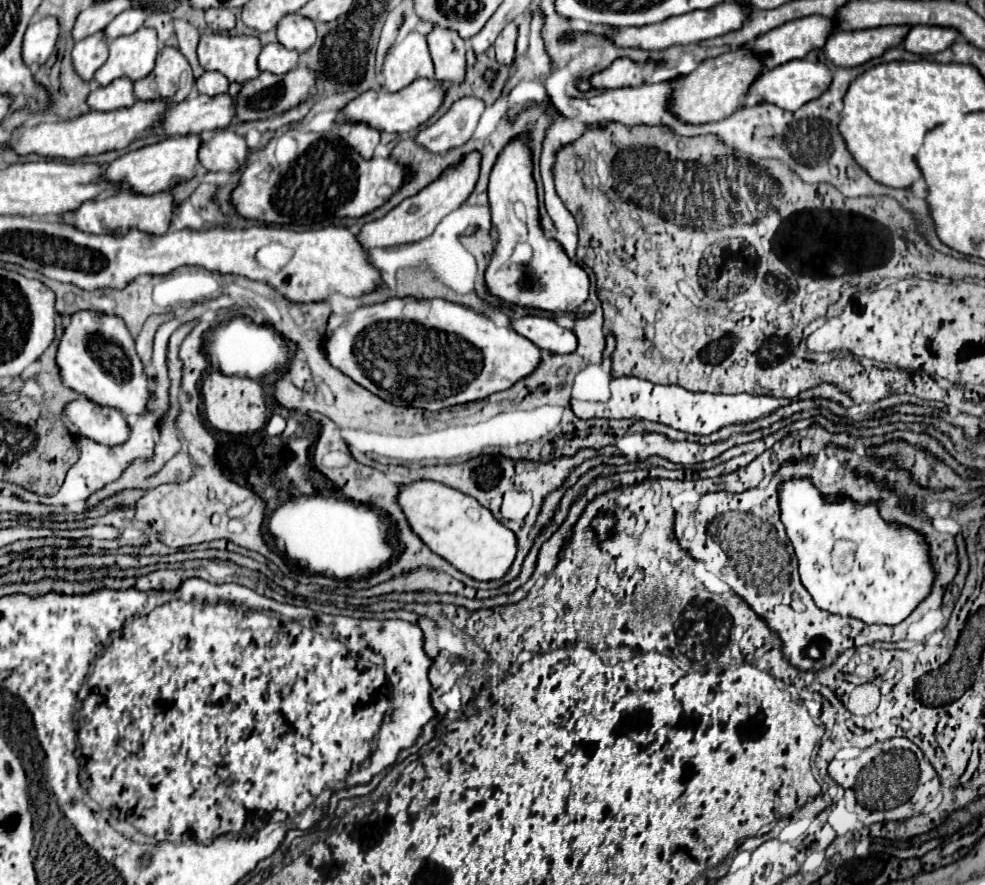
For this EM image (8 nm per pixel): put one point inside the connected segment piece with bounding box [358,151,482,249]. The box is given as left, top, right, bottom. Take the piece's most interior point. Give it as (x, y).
(415, 218)

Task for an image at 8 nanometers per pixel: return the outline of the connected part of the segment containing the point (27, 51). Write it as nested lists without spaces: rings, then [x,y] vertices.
[[[44,17],[36,23],[32,23],[24,35],[24,47],[22,47],[22,57],[26,65],[38,63],[44,65],[54,51],[56,39],[60,33],[60,25],[56,17]]]

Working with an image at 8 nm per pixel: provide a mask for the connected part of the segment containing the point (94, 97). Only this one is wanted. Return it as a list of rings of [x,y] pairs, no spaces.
[[[114,79],[108,87],[98,87],[88,95],[88,105],[96,111],[114,111],[120,107],[132,107],[134,103],[136,99],[130,79]]]

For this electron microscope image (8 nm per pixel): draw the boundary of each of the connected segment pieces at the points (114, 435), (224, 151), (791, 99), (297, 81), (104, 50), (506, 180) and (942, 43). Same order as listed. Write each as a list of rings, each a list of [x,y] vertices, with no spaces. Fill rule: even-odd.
[[[76,399],[64,405],[64,415],[78,431],[102,445],[118,445],[128,439],[128,423],[122,411],[92,403],[90,399]]]
[[[224,129],[214,133],[208,141],[200,143],[198,161],[208,171],[232,173],[246,159],[246,153],[248,153],[246,141],[240,135],[236,135],[232,129]]]
[[[804,57],[804,59],[788,61],[780,67],[762,71],[760,77],[756,77],[752,81],[752,85],[748,87],[748,95],[756,95],[756,97],[760,97],[760,101],[778,105],[780,109],[796,111],[804,103],[820,97],[830,87],[830,83],[832,83],[832,73],[826,69],[826,65],[822,61],[818,61],[814,57]]]
[[[296,67],[284,75],[274,75],[270,71],[262,71],[256,79],[244,83],[242,91],[236,95],[236,119],[240,121],[256,121],[270,119],[278,113],[284,113],[304,99],[308,99],[310,89],[316,85],[316,71],[308,71],[308,67]]]
[[[98,31],[96,35],[78,41],[72,51],[72,59],[76,73],[84,81],[90,81],[108,59],[108,39],[104,39],[104,31]]]
[[[526,135],[510,139],[500,151],[488,185],[488,201],[492,207],[492,223],[498,227],[496,251],[486,269],[486,283],[492,295],[502,301],[542,311],[578,311],[588,299],[588,275],[582,267],[574,265],[562,247],[548,239],[540,227],[536,183],[532,177],[532,151]],[[508,237],[514,237],[508,243]]]
[[[916,25],[916,27],[908,29],[908,33],[902,41],[902,47],[910,53],[928,55],[928,53],[938,53],[938,51],[948,49],[956,37],[958,37],[958,33],[954,29]]]

